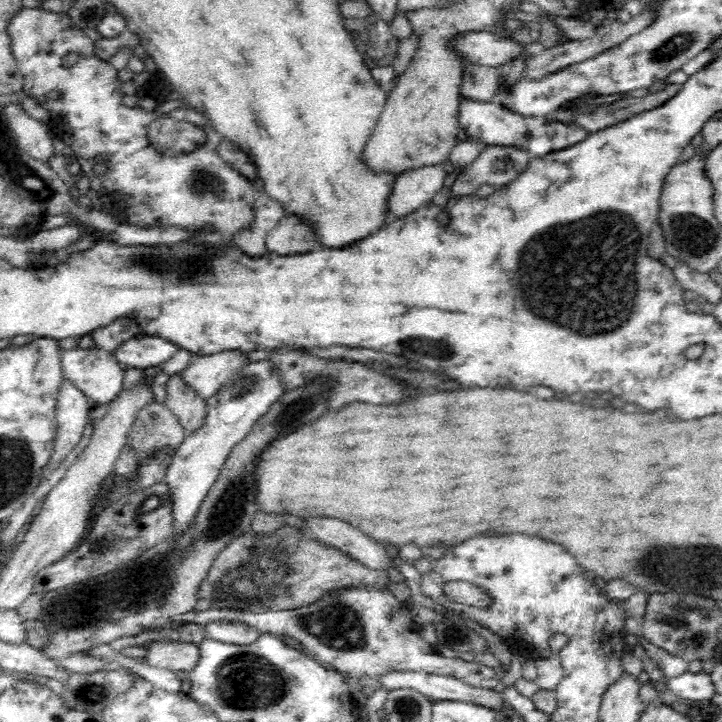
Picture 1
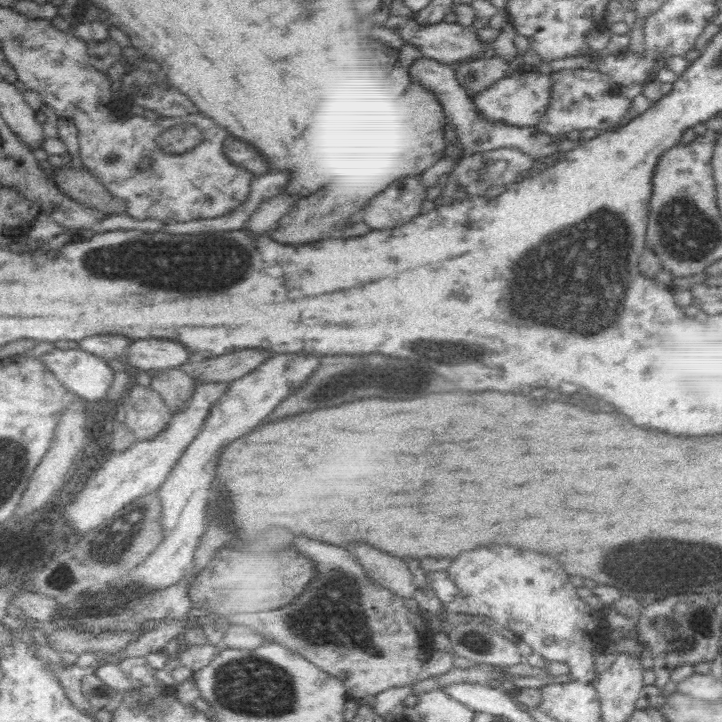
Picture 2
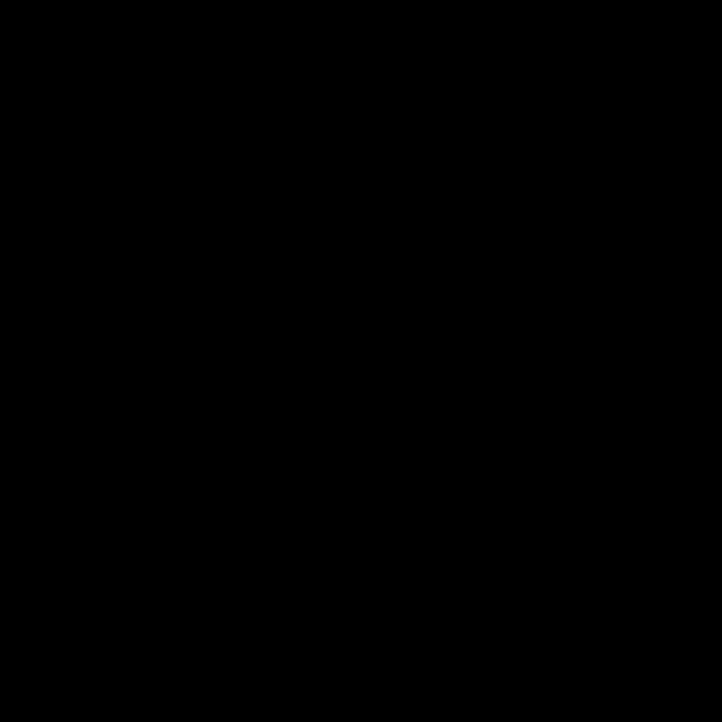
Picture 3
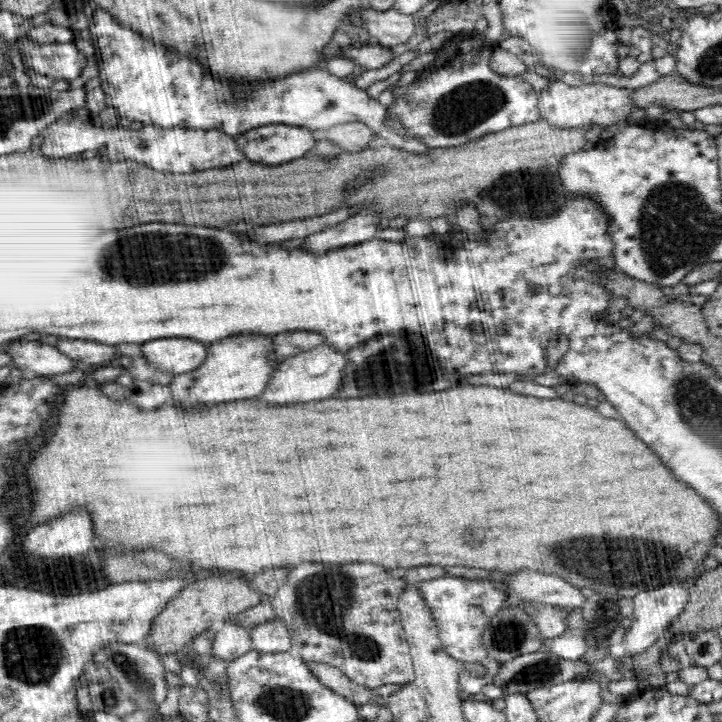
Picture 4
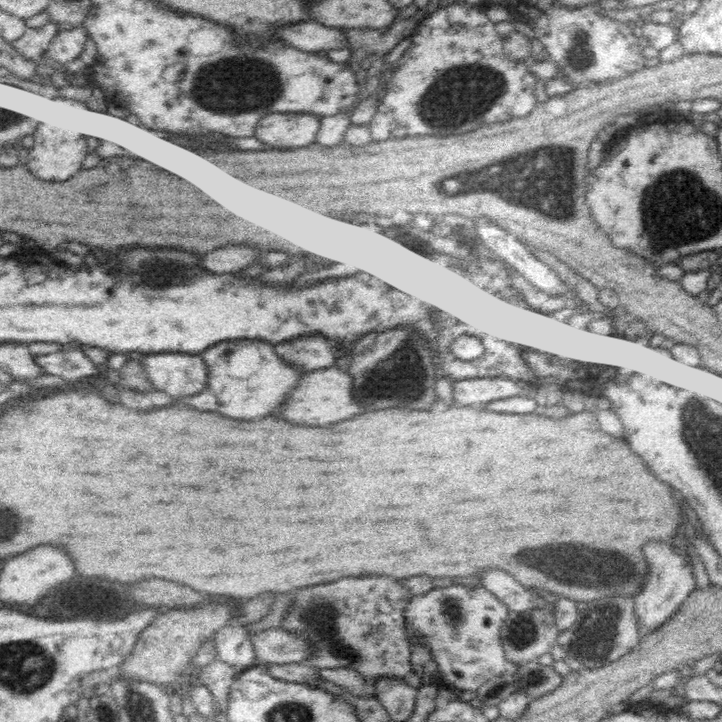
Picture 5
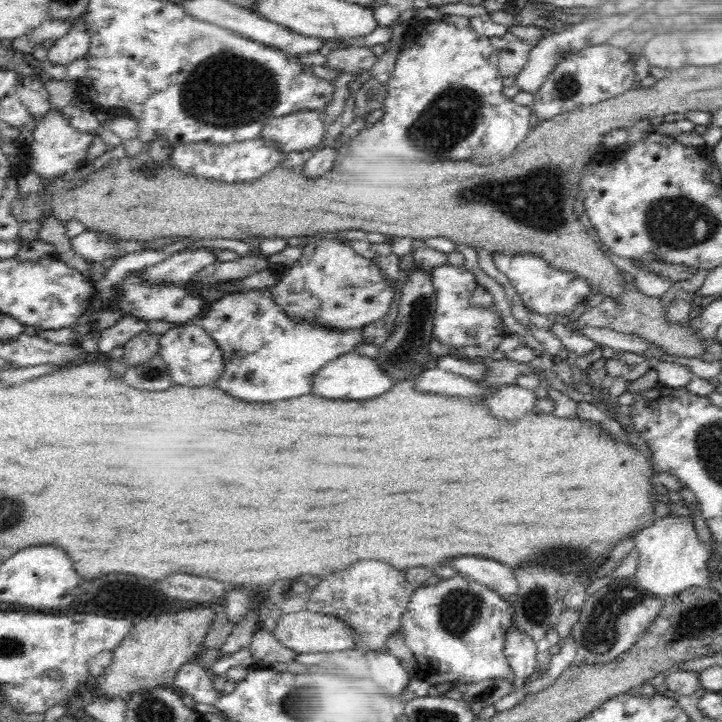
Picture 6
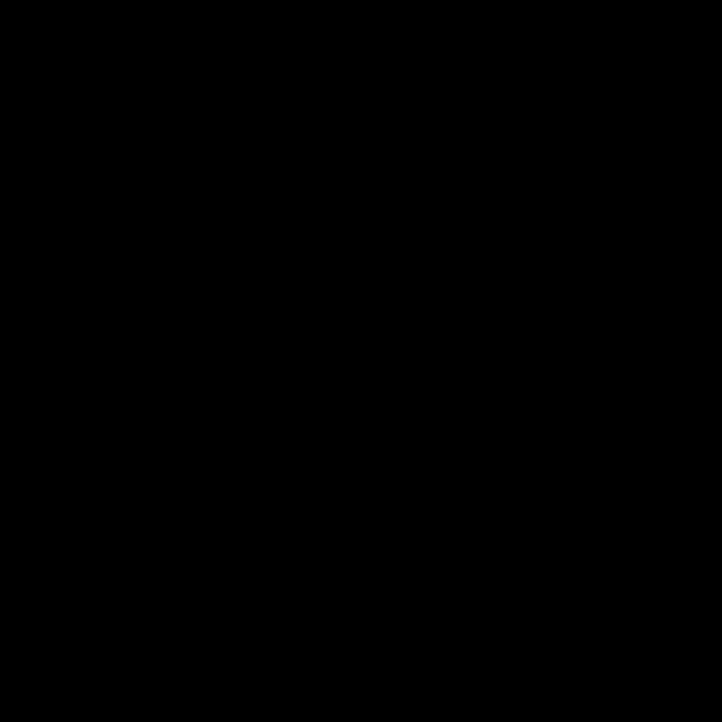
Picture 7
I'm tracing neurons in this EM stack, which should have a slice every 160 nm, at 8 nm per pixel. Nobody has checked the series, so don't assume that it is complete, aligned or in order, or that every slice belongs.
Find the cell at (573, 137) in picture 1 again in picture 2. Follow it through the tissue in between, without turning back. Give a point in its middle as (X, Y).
(476, 135)

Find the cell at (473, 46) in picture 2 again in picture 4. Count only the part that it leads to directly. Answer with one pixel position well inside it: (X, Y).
(391, 29)

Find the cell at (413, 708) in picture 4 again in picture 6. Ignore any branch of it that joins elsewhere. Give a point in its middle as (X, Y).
(389, 674)

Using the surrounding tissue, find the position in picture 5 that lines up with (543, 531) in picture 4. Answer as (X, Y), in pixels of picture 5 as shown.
(539, 541)

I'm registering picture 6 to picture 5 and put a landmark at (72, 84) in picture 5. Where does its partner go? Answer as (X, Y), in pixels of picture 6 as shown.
(68, 93)

